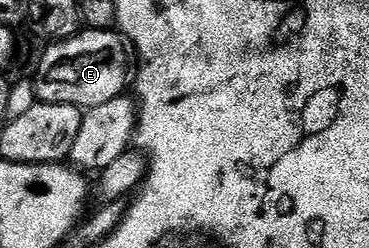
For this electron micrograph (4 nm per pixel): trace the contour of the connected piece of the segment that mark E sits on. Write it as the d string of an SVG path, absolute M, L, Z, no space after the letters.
M103 28L81 30L70 40L59 40L46 48L49 49L37 64L37 76L32 77L40 103L70 104L84 110L103 106L103 102L111 102L111 98L122 95L128 84L130 87L131 52L116 31Z

